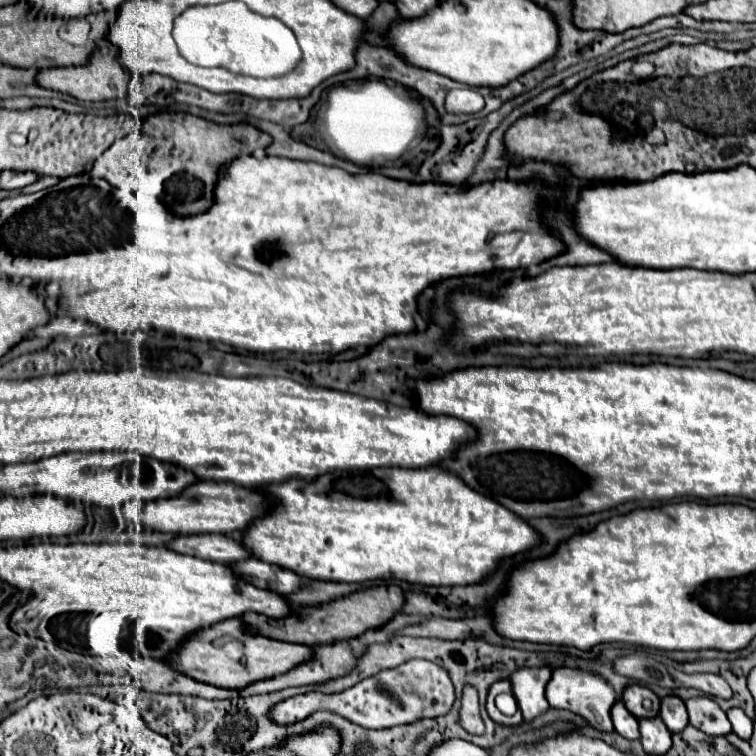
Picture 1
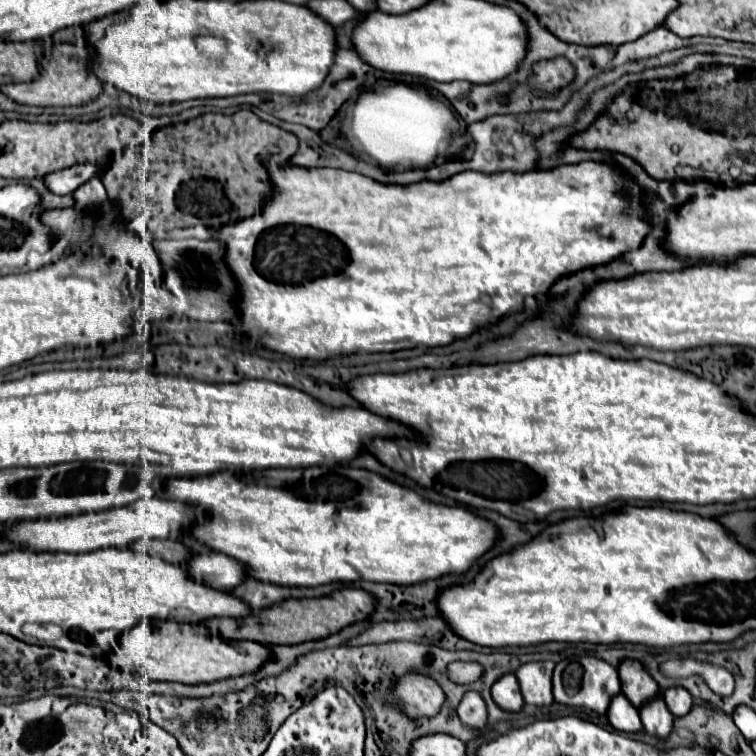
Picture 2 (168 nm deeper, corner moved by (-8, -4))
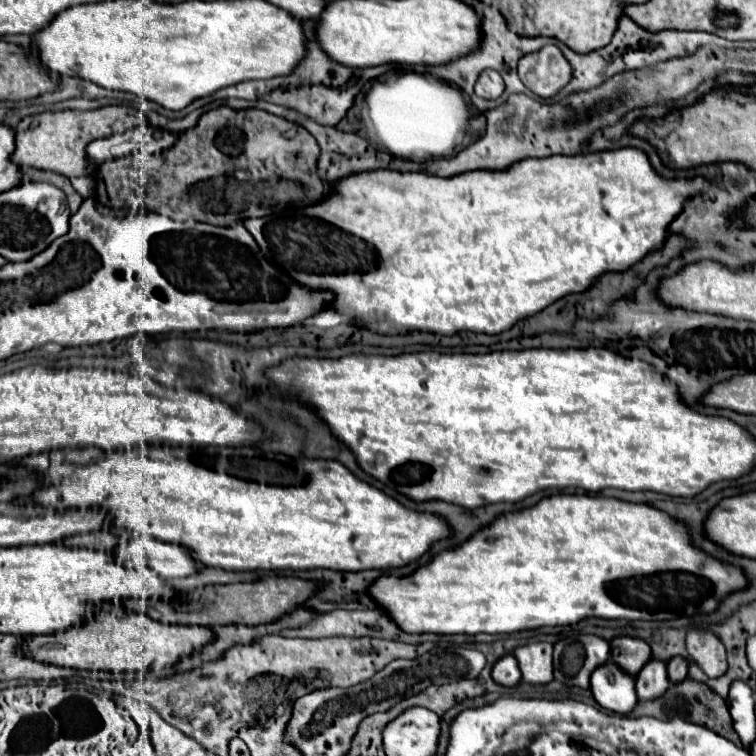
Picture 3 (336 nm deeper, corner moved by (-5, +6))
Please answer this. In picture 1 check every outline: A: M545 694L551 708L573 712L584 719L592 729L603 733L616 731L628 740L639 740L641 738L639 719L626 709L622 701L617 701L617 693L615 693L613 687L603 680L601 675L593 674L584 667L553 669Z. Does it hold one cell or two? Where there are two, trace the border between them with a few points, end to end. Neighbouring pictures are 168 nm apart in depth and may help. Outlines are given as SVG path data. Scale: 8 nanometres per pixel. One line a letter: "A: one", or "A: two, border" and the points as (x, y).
A: two, border (616, 700), (611, 706), (610, 711), (611, 721), (615, 730)

